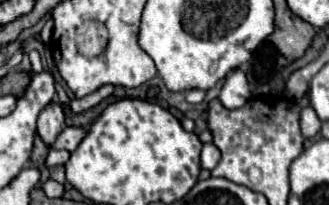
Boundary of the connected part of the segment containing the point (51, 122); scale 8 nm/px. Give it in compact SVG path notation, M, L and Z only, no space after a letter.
M48 105L38 119L38 135L46 147L52 147L60 131L64 129L64 113L60 105Z

